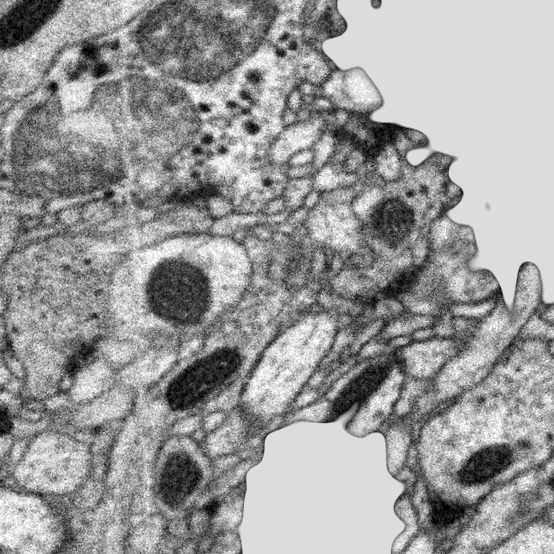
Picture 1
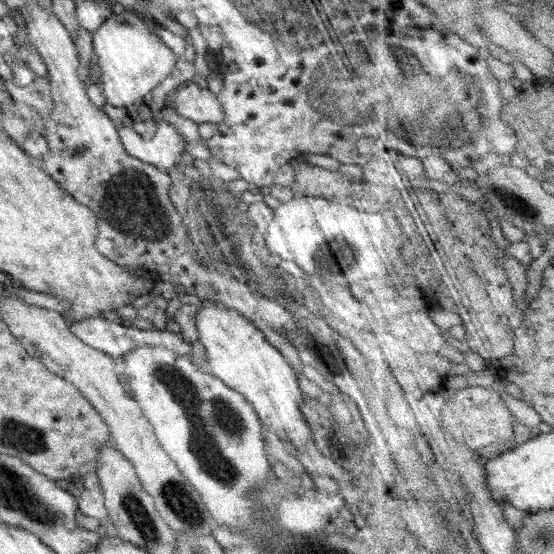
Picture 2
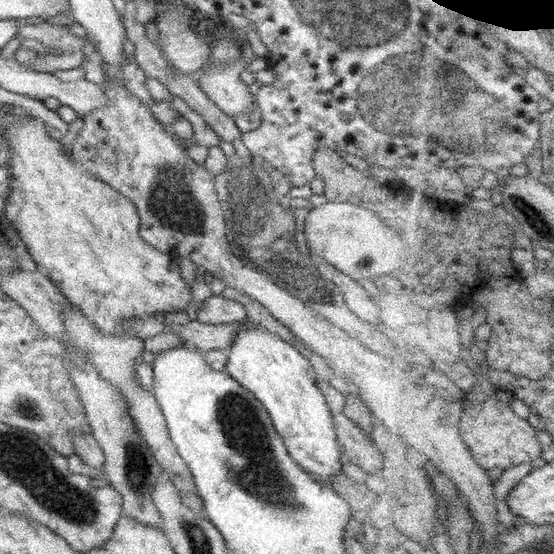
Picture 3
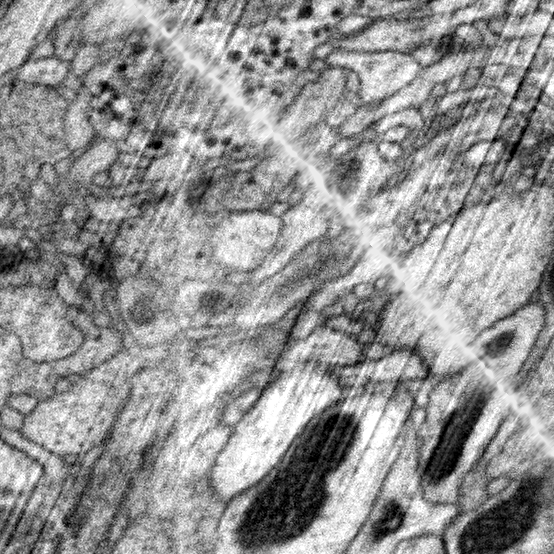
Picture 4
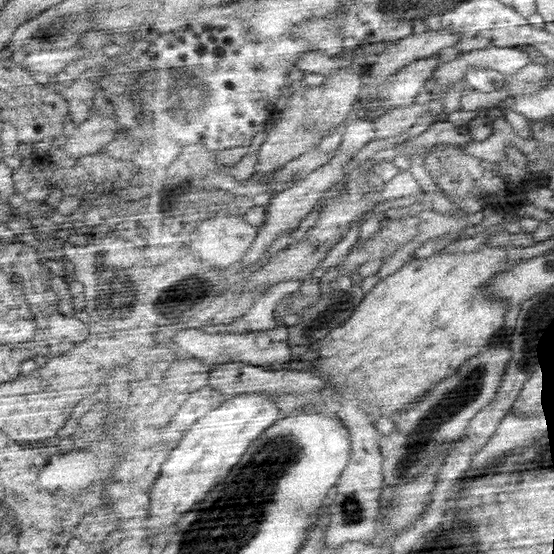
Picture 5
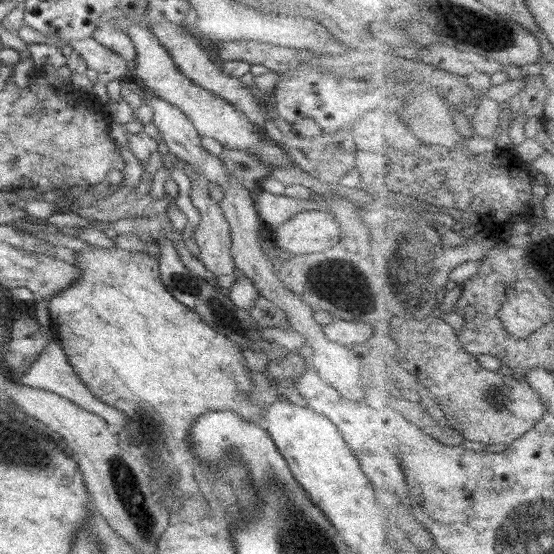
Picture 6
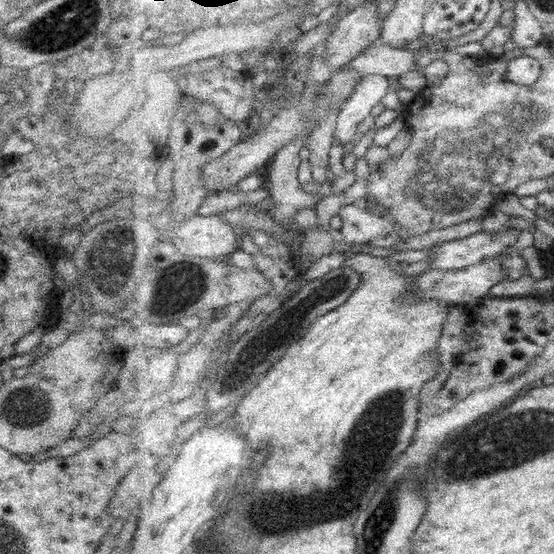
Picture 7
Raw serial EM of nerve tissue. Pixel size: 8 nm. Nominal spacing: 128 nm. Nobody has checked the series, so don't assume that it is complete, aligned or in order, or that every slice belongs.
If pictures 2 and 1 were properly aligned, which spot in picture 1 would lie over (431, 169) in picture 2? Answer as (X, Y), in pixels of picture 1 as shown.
(79, 209)

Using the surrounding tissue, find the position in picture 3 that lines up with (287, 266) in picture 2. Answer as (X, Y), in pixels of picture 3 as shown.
(316, 268)

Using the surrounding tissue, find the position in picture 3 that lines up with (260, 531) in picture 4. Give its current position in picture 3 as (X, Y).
(304, 526)

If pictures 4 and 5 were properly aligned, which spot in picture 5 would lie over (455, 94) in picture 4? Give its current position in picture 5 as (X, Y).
(448, 123)

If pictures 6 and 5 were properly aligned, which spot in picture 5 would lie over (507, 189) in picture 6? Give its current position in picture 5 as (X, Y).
(28, 184)

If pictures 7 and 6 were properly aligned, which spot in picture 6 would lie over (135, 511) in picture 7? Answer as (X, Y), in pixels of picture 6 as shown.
(390, 505)

